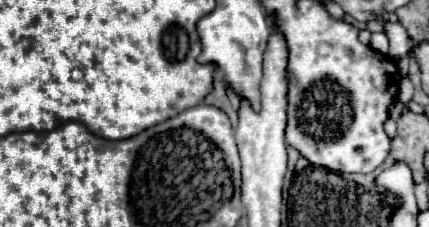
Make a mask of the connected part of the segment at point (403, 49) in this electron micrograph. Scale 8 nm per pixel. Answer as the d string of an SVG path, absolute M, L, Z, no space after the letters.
M384 24L384 32L390 40L390 58L402 58L406 56L410 50L412 50L412 44L410 44L410 38L404 30L402 24Z

